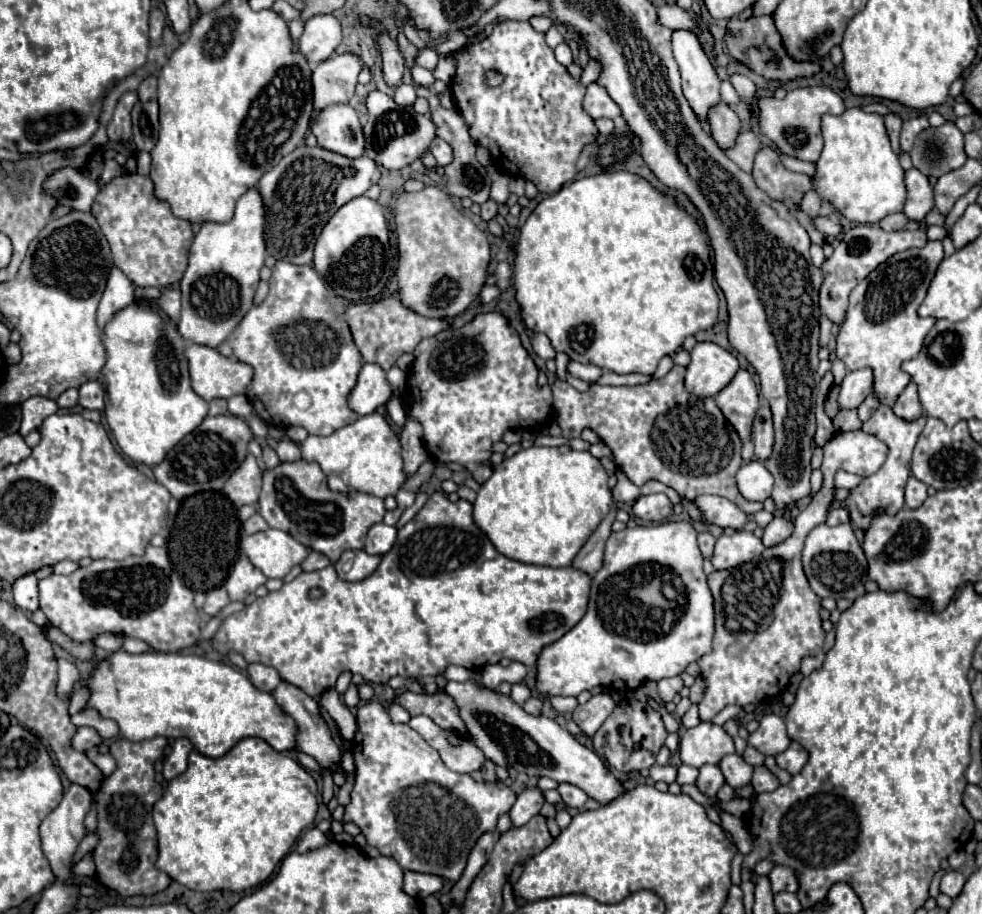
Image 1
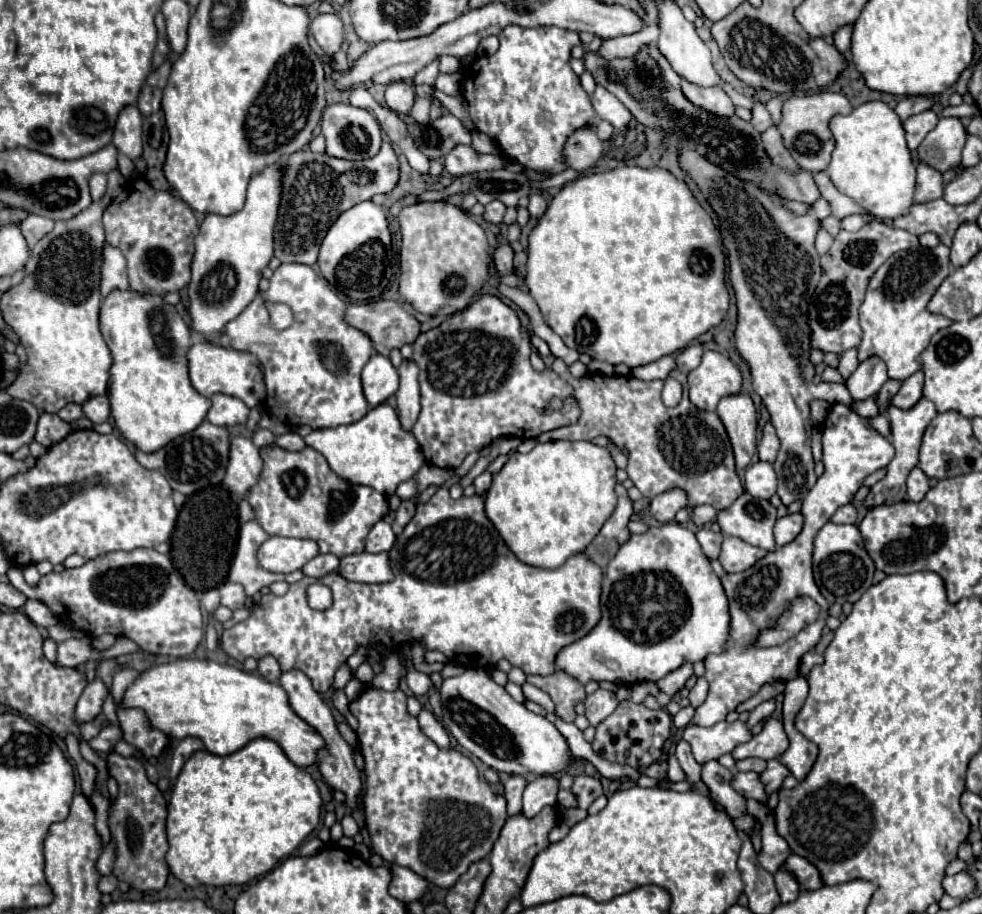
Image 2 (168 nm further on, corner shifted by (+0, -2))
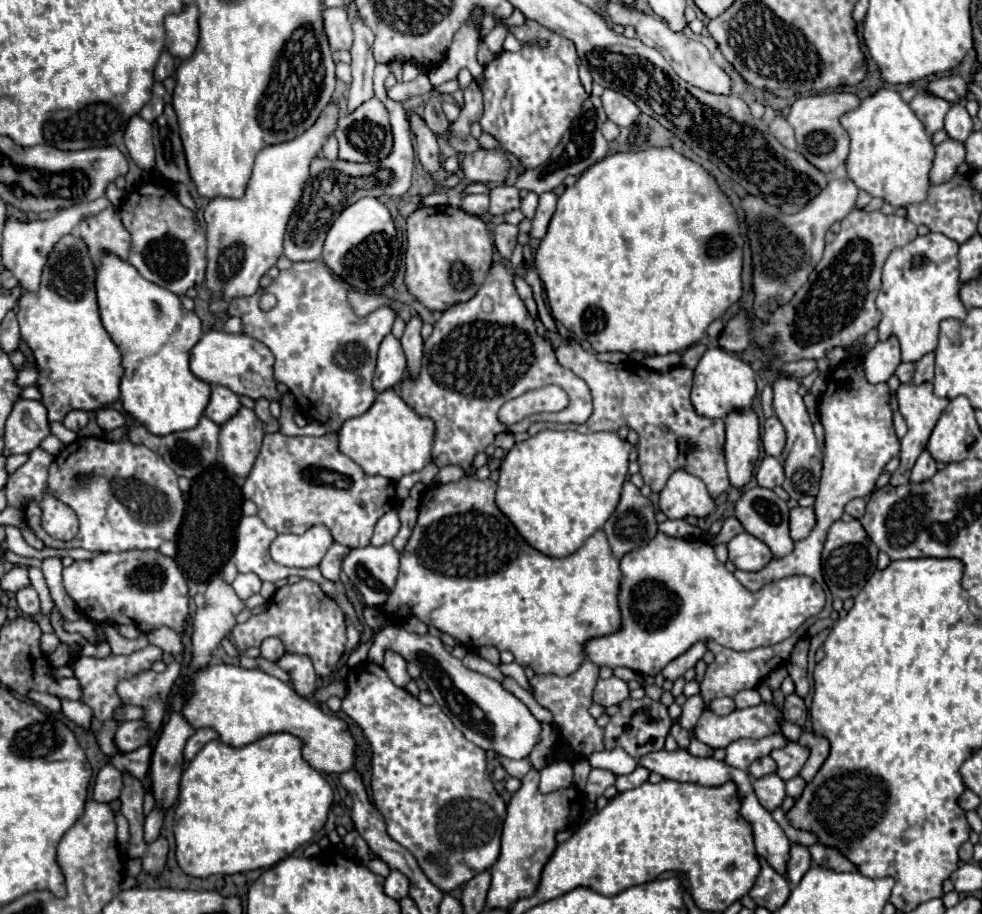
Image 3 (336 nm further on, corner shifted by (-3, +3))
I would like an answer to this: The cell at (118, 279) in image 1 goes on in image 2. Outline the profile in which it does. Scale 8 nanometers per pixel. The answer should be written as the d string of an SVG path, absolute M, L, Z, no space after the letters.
M105 243L103 249L103 267L101 267L101 295L107 297L111 289L127 289L127 269L125 257L117 247Z

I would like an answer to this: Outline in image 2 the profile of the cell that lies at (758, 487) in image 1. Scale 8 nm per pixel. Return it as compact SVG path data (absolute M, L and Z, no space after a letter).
M753 463L745 471L745 489L757 499L771 499L777 489L777 479L771 463Z

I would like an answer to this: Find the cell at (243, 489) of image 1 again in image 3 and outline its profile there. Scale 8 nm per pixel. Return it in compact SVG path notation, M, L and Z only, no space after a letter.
M240 408L228 422L220 428L220 454L222 462L236 476L246 478L262 446L264 424L258 420L254 410Z

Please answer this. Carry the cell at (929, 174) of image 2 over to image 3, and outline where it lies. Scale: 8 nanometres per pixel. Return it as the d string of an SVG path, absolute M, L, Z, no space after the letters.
M948 138L942 144L938 144L934 166L930 170L930 182L932 184L948 182L956 174L956 168L964 162L964 156L966 156L964 142Z

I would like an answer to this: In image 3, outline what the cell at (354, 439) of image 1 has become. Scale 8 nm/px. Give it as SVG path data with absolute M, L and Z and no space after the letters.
M392 388L380 392L368 412L350 418L338 430L340 452L352 458L366 474L380 474L390 480L400 480L406 474L422 470L432 462L434 422L428 416L418 416Z

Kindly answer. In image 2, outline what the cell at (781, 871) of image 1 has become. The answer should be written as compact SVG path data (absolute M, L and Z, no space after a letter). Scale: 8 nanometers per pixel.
M789 855L787 861L785 861L785 867L789 869L791 875L797 877L799 881L799 887L803 891L815 891L821 887L821 877L819 877L819 871L803 857L799 855Z

